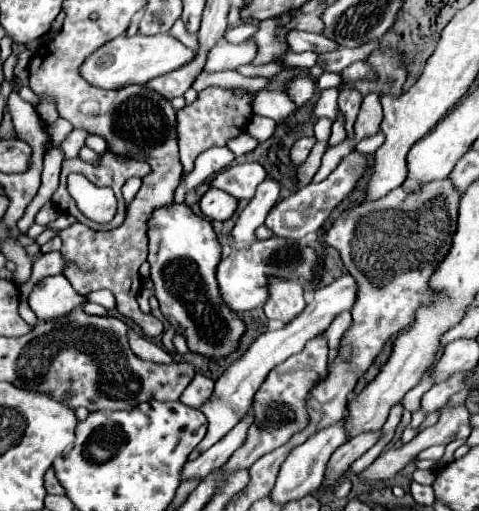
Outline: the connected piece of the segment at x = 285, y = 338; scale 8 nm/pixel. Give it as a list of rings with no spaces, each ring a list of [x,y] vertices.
[[[346,273],[342,275],[340,279],[336,279],[334,283],[318,289],[314,293],[314,299],[306,305],[306,309],[292,321],[288,323],[286,327],[282,329],[276,329],[276,331],[266,331],[262,333],[252,345],[250,349],[236,361],[232,363],[224,373],[222,377],[216,381],[214,385],[214,393],[212,397],[200,407],[200,411],[206,415],[208,419],[208,433],[206,437],[198,443],[198,447],[190,453],[188,461],[194,461],[200,453],[208,451],[216,441],[220,441],[230,429],[234,429],[240,419],[250,411],[252,407],[252,395],[260,389],[260,383],[264,383],[264,379],[268,377],[268,373],[280,365],[282,361],[286,361],[290,355],[294,353],[300,353],[300,349],[310,341],[314,339],[316,335],[322,335],[328,325],[334,321],[336,315],[340,315],[342,311],[346,309],[352,309],[352,305],[356,303],[356,295],[358,295],[358,287],[356,287],[356,279]]]

